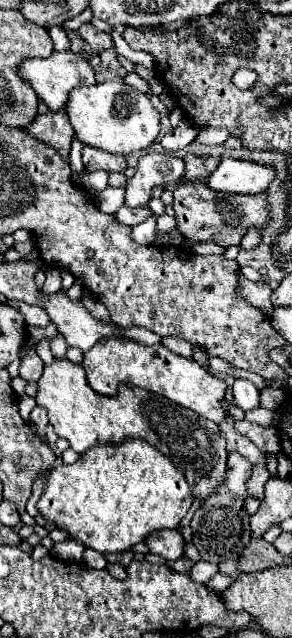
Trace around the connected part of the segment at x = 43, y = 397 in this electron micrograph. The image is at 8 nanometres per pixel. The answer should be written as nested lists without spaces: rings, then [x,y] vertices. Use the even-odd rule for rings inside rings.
[[[56,359],[52,365],[44,367],[42,377],[38,379],[36,403],[48,409],[48,419],[56,435],[68,439],[76,453],[84,453],[90,447],[104,443],[120,445],[126,439],[148,441],[184,473],[192,487],[194,501],[212,497],[226,479],[226,441],[218,425],[166,397],[134,385],[122,385],[114,397],[98,395],[88,385],[80,365],[74,365],[68,359]]]

